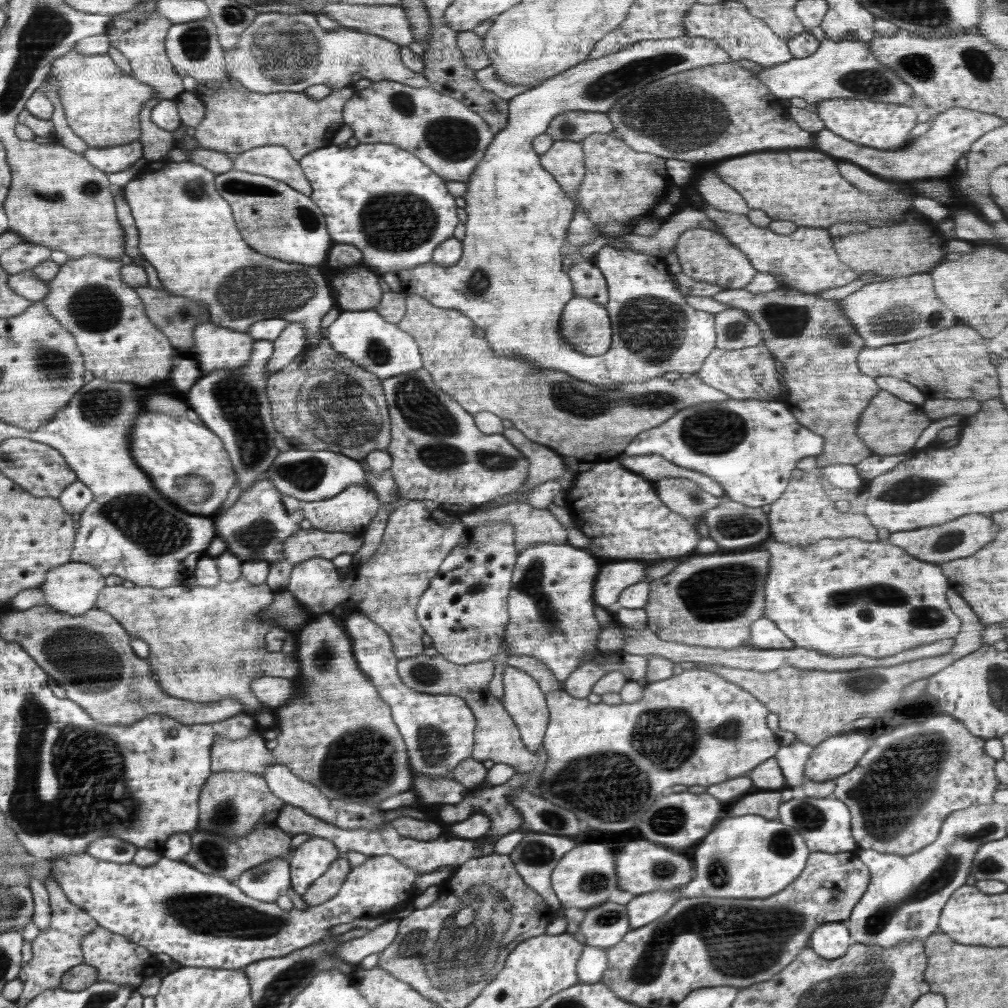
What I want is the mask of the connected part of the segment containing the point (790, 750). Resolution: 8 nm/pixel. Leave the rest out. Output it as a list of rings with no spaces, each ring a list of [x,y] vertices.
[[[795,740],[789,746],[780,746],[776,755],[773,757],[780,766],[786,787],[798,790],[802,784],[804,776],[804,767],[808,761],[809,755],[813,750],[808,744]]]

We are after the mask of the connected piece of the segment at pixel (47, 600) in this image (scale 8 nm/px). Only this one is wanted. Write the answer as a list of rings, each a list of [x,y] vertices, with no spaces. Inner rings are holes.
[[[70,561],[49,570],[45,581],[37,588],[44,594],[40,605],[48,606],[52,610],[64,612],[64,614],[84,614],[96,606],[98,592],[106,587],[104,577],[90,564],[84,562]]]

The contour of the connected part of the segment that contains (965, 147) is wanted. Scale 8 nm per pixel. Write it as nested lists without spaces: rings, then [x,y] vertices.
[[[952,107],[944,109],[930,120],[930,129],[910,141],[904,149],[887,152],[874,147],[862,146],[846,140],[828,129],[820,130],[815,136],[814,148],[827,153],[837,162],[850,162],[865,168],[869,173],[896,183],[898,180],[909,181],[947,176],[956,171],[957,162],[968,154],[970,147],[987,132],[1000,128],[1006,120],[994,114],[986,114],[972,109]]]

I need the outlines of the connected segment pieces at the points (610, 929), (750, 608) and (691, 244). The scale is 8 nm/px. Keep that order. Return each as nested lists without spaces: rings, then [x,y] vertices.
[[[606,901],[589,908],[579,927],[588,946],[607,949],[617,945],[630,930],[626,905]]]
[[[754,547],[742,551],[725,551],[721,554],[693,555],[682,561],[682,564],[676,565],[672,572],[650,582],[648,601],[643,606],[647,616],[647,626],[664,641],[719,649],[740,647],[750,637],[750,625],[763,616],[762,584],[766,579],[766,573],[768,573],[766,548]]]
[[[704,228],[686,230],[679,236],[674,248],[678,253],[682,273],[696,281],[718,284],[725,289],[744,289],[757,274],[746,254],[730,245],[726,238],[720,237],[713,230]]]

